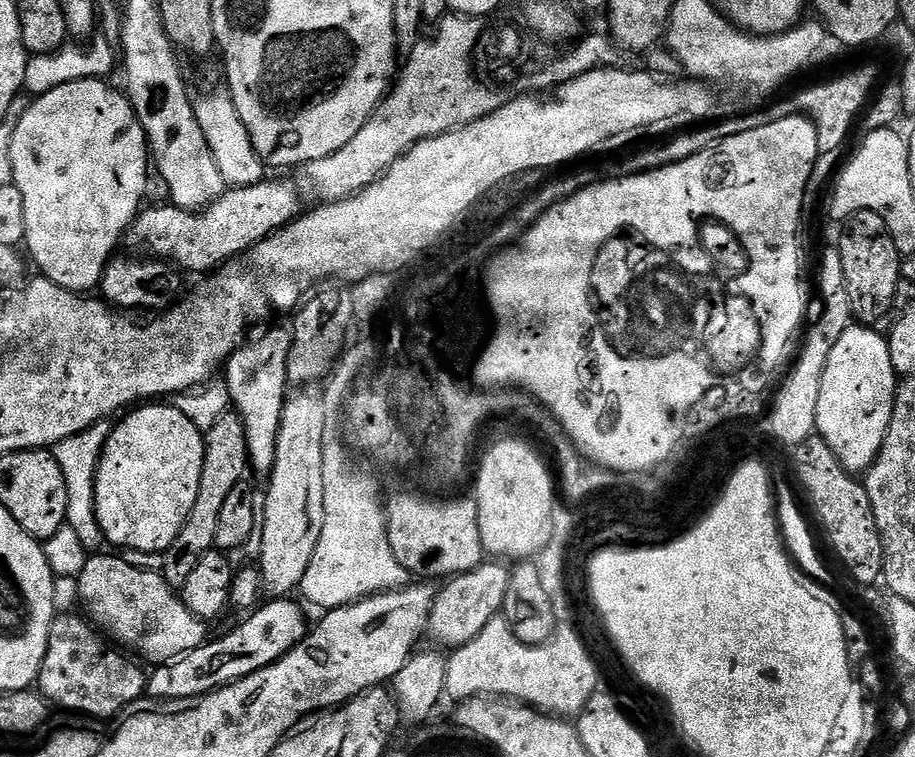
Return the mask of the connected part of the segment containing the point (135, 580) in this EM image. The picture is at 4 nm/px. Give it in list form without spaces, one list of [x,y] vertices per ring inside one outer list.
[[[92,554],[87,557],[78,583],[84,608],[89,613],[84,612],[90,617],[91,623],[107,633],[113,641],[121,640],[116,641],[121,645],[129,644],[148,656],[157,656],[157,661],[164,662],[205,643],[205,621],[191,612],[177,593],[176,596],[172,593],[171,586],[158,573],[148,568],[139,568],[120,556]]]

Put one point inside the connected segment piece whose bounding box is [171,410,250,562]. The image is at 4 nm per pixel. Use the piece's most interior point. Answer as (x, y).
(225, 448)

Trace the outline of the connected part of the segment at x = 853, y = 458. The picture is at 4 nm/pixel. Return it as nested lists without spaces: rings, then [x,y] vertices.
[[[852,322],[848,331],[834,342],[834,350],[830,350],[830,358],[822,374],[822,386],[818,390],[818,414],[816,415],[816,432],[834,450],[840,465],[853,474],[867,473],[876,456],[882,450],[882,442],[888,433],[890,418],[896,401],[898,373],[892,365],[890,346],[885,342],[885,333],[868,332],[869,325],[864,322]]]

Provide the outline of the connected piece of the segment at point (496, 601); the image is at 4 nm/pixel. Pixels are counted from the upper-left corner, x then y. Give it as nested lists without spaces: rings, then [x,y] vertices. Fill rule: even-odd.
[[[481,562],[469,572],[459,573],[437,591],[436,599],[429,612],[427,631],[451,646],[463,646],[475,640],[477,634],[497,617],[503,609],[508,589],[509,565],[504,562]]]

